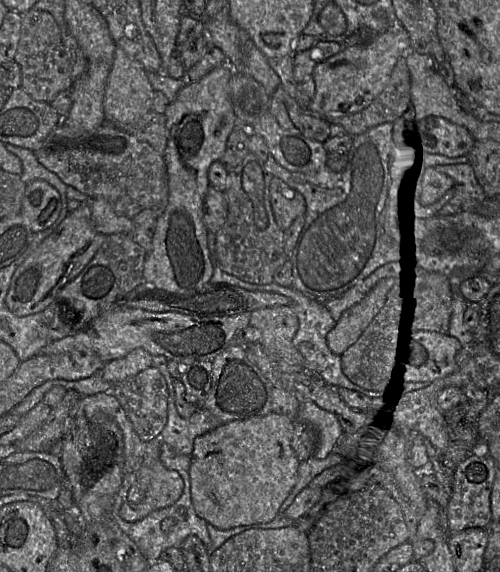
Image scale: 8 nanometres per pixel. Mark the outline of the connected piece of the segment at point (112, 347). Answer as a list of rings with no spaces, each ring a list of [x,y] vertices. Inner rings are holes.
[[[136,308],[114,309],[102,313],[84,330],[61,340],[48,343],[40,354],[61,354],[77,346],[93,350],[103,362],[123,358],[141,348],[152,356],[164,356],[168,361],[179,361],[187,365],[193,362],[213,361],[228,346],[234,343],[238,331],[249,326],[250,314],[199,318],[189,315],[164,312],[157,313]]]

